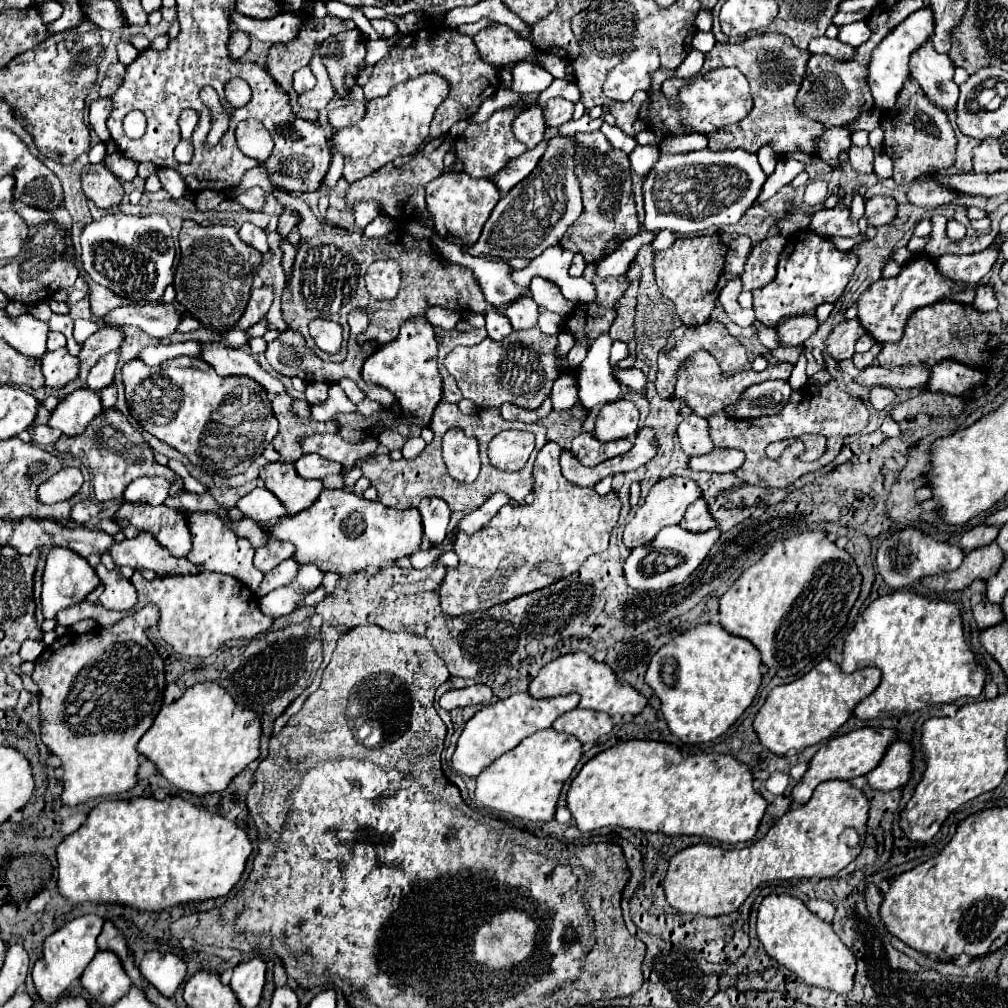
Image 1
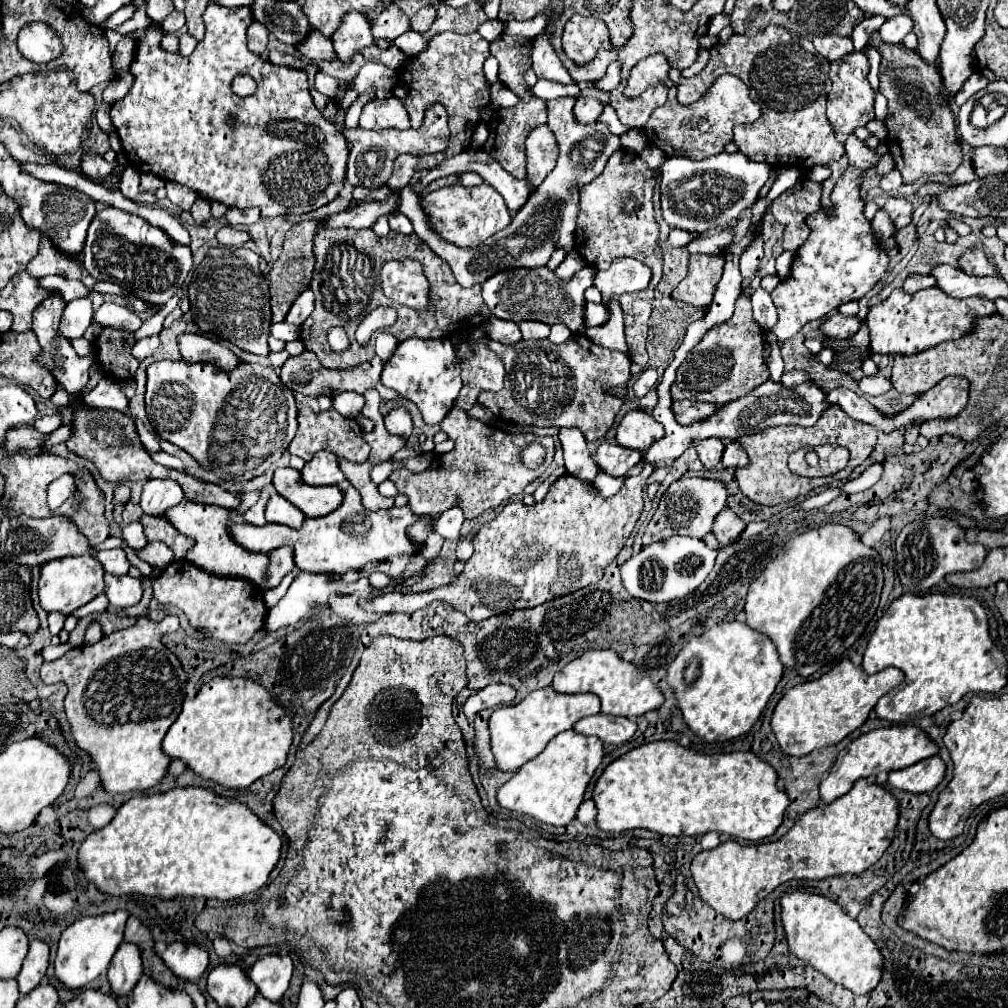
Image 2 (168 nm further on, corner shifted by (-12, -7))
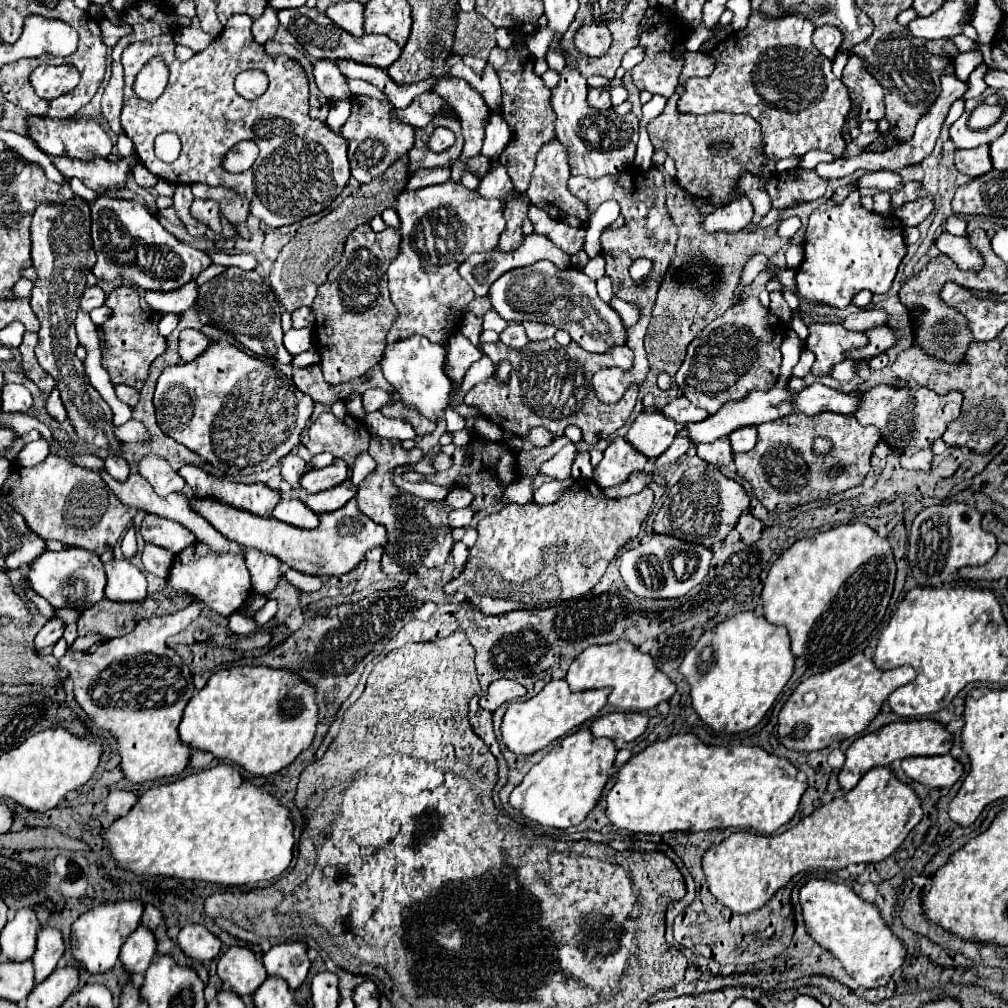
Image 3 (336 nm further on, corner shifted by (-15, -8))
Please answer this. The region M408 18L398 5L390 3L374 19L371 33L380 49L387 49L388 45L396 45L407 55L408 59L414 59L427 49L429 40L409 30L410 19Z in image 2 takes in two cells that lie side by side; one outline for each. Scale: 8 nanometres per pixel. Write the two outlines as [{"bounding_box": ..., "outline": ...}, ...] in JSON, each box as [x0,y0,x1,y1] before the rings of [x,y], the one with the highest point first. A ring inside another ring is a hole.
[{"bounding_box":[371,3,409,40],"outline":[[[390,3],[378,17],[374,19],[371,26],[371,33],[376,39],[394,40],[409,30],[409,21],[400,7],[394,3]]]},{"bounding_box":[374,31,429,59],"outline":[[[406,31],[396,39],[376,39],[374,41],[380,49],[387,49],[388,45],[396,45],[398,49],[402,50],[408,59],[414,59],[417,55],[427,49],[429,40],[424,38],[421,34],[415,31]]]}]

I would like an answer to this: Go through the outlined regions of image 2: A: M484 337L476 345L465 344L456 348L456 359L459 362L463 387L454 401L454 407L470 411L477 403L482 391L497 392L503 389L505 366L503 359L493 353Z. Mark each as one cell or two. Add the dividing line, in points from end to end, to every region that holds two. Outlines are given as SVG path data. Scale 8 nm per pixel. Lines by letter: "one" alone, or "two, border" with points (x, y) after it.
A: one

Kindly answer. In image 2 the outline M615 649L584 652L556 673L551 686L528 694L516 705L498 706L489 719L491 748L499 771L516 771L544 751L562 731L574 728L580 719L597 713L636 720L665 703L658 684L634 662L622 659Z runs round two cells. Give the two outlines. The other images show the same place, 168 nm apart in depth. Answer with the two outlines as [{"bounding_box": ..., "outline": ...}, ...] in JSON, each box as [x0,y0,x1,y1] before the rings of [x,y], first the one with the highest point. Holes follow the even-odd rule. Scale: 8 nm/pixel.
[{"bounding_box":[551,648,665,720],"outline":[[[610,648],[586,651],[558,671],[551,686],[564,694],[594,693],[601,699],[601,713],[606,715],[636,720],[648,711],[659,709],[665,698],[658,684],[634,662],[625,661],[620,655]]]},{"bounding_box":[489,686,601,771],"outline":[[[552,686],[528,694],[516,705],[498,706],[489,719],[491,748],[499,771],[516,771],[544,751],[562,731],[574,728],[580,719],[601,712],[601,699],[594,693],[558,693]]]}]

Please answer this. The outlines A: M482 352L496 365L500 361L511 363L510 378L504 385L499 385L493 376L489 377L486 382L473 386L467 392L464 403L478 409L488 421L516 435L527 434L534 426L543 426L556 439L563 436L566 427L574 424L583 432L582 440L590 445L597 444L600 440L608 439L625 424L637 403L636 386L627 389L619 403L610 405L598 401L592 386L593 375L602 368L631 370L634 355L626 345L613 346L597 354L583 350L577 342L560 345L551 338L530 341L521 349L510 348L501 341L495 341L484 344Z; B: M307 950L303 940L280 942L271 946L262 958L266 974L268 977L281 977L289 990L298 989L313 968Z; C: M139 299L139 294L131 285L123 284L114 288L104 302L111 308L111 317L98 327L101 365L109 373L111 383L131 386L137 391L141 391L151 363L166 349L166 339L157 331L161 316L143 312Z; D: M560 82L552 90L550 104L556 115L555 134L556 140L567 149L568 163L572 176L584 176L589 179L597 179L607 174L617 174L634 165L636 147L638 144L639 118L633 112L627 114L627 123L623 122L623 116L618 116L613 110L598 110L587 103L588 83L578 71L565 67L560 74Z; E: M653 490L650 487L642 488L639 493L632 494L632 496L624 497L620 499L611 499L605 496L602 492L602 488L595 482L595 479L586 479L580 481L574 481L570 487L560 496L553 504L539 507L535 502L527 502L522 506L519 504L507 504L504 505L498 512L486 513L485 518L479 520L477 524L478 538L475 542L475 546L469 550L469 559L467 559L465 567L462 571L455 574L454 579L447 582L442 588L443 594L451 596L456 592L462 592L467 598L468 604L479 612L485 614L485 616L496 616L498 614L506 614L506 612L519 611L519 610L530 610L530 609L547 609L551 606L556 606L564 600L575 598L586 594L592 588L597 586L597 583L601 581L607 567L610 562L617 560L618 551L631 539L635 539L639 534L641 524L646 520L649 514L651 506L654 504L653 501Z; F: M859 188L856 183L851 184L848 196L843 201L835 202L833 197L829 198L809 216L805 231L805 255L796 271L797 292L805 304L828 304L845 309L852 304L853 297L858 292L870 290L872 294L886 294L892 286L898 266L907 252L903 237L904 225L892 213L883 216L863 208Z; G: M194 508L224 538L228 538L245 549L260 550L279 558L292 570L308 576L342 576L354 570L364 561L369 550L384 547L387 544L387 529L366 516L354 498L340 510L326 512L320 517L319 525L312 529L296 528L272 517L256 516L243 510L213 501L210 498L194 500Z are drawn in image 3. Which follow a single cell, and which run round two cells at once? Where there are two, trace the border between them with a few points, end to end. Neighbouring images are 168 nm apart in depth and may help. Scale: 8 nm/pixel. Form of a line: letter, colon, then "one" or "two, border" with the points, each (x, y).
A: one
B: one
C: one
D: one
E: one
F: one
G: one

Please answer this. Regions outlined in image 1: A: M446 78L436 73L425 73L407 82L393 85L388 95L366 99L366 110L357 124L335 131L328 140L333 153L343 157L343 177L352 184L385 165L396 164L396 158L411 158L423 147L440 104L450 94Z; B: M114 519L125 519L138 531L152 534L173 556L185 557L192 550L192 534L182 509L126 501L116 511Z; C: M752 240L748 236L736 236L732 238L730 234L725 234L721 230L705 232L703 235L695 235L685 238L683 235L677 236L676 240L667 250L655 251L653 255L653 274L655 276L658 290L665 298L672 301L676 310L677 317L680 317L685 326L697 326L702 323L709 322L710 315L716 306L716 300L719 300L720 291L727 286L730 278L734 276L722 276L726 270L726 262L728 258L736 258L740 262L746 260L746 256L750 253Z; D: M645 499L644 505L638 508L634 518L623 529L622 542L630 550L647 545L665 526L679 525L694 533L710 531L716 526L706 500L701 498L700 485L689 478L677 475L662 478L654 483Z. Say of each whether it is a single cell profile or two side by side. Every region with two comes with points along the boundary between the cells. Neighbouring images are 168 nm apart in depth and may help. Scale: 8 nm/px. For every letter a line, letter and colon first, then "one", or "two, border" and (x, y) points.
A: one
B: one
C: one
D: two, border (700, 497), (687, 506), (679, 525)

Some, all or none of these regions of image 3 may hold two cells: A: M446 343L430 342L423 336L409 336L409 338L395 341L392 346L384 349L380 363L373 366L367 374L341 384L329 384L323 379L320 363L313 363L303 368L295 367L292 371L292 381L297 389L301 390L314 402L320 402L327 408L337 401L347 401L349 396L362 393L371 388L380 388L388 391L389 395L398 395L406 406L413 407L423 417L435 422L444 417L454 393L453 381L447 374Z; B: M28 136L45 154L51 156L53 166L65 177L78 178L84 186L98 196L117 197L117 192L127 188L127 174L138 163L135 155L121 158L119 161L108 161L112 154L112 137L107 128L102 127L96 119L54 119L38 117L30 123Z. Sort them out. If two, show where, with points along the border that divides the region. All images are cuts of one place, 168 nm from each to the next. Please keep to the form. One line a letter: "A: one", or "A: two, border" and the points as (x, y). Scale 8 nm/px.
A: two, border (380, 363), (383, 377), (396, 393)
B: two, border (51, 156), (55, 154), (88, 160), (95, 157), (107, 159)

